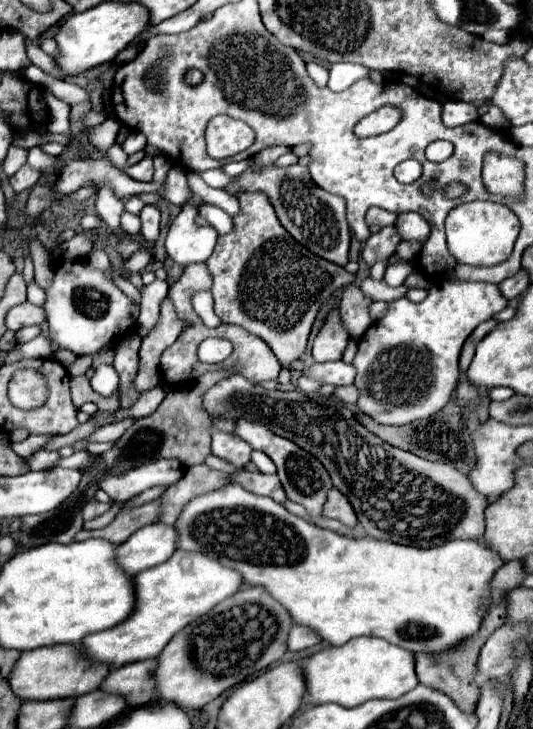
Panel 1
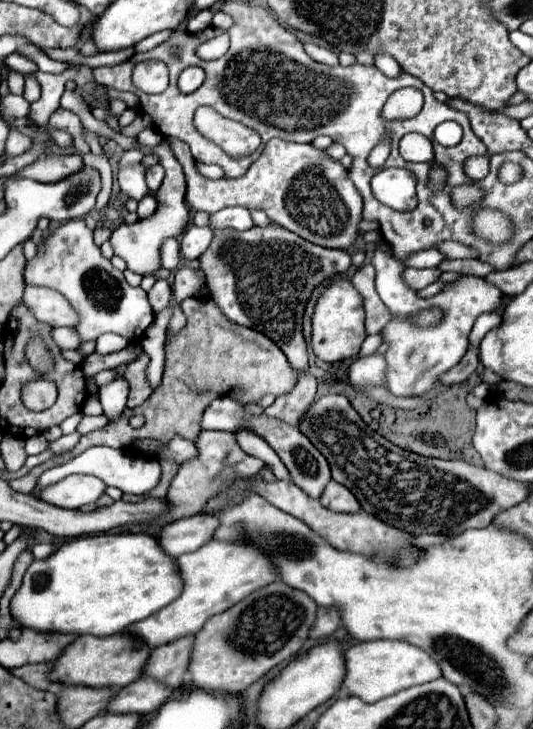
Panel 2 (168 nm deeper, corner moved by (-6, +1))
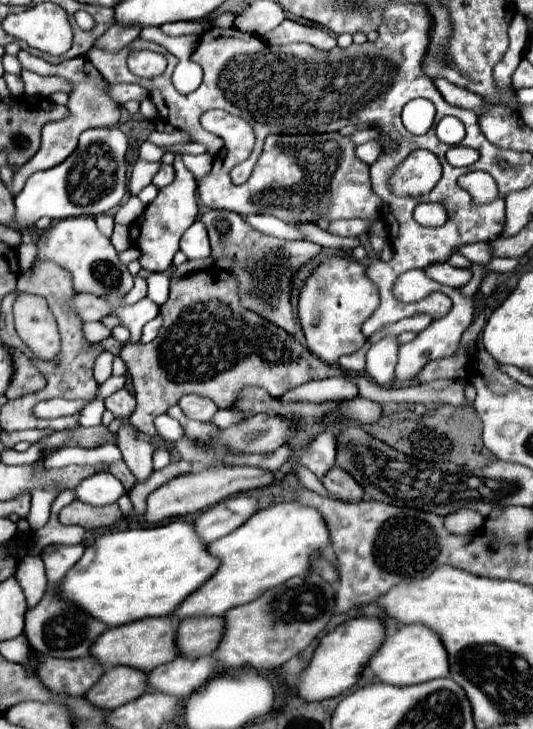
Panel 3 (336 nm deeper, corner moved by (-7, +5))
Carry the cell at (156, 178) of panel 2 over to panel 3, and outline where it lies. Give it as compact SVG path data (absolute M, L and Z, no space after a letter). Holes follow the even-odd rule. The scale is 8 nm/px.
M161 163L161 167L159 167L159 171L157 171L157 175L153 177L153 185L159 189L159 187L165 187L165 185L169 185L171 181L173 181L173 177L175 177L175 173L173 173L173 167L171 165L165 165L165 163Z

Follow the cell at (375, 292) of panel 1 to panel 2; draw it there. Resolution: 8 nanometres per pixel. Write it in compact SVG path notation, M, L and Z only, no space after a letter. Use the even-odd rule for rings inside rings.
M408 267L408 269L404 271L404 281L406 281L412 289L420 291L420 289L428 287L430 283L438 281L440 275L442 275L442 271L440 271L438 267L434 267L434 269L410 269L410 267Z

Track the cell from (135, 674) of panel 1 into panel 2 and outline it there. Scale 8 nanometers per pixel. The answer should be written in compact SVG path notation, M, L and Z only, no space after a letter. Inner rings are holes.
M186 635L178 641L152 649L144 675L154 677L170 687L180 687L188 671L192 643L194 643L194 635Z

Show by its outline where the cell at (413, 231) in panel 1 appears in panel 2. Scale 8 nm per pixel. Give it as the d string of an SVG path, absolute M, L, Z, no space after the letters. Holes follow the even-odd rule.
M446 241L446 243L440 243L436 247L438 251L442 251L448 259L478 259L478 253L474 253L474 249L462 245L462 243L454 243L454 241Z

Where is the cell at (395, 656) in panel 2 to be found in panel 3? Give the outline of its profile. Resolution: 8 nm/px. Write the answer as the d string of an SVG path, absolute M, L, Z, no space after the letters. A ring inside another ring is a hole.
M405 625L399 627L393 633L387 633L381 647L373 653L373 657L367 663L367 671L371 671L373 681L387 683L387 685L417 685L431 679L447 677L447 651L443 649L443 643L431 629L425 625Z

